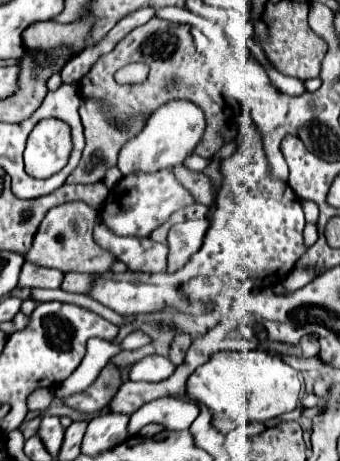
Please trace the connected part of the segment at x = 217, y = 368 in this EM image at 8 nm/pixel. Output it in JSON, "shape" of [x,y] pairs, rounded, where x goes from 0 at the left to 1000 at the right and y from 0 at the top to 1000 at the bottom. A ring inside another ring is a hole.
{"shape":[[[638,761],[615,774],[609,787],[579,796],[550,826],[550,857],[568,857],[568,866],[585,866],[626,892],[626,926],[638,926],[638,935],[650,939],[668,939],[697,922],[721,922],[738,913],[791,913],[862,892],[879,874],[879,844],[879,809],[838,792],[821,774],[797,774],[779,761]]]}

